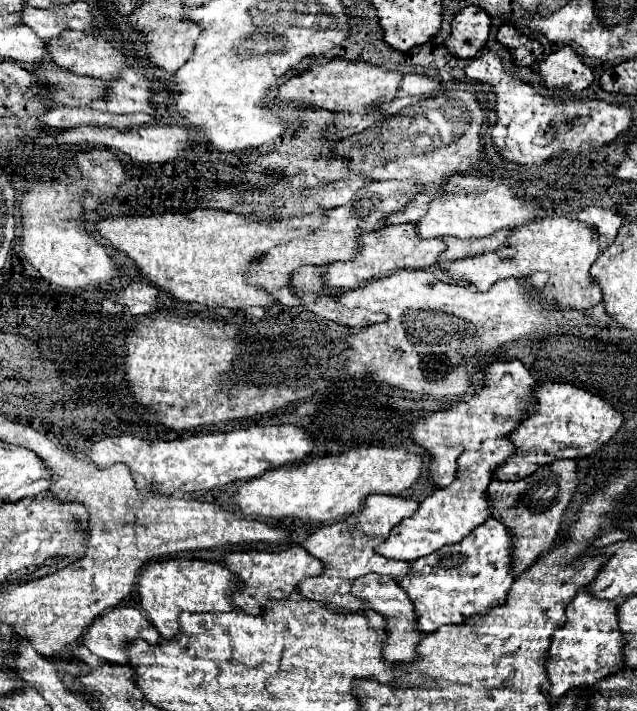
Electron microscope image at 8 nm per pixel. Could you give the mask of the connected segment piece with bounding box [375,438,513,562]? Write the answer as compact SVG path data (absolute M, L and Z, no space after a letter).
M507 438L487 440L473 450L465 450L459 456L455 480L449 486L439 488L431 496L427 496L419 504L419 512L415 512L411 518L405 518L397 526L393 526L389 538L385 542L381 542L375 548L375 552L385 558L391 558L391 560L411 562L411 560L427 556L443 546L463 540L473 528L477 528L481 522L485 522L491 516L491 508L489 508L485 490L491 482L491 472L499 464L503 464L503 460L507 460L509 454L513 454L513 444Z

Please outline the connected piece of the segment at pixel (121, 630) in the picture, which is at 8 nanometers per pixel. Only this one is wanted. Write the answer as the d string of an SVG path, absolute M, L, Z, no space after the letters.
M115 606L111 610L107 610L105 614L97 616L95 622L87 628L87 632L83 634L81 642L83 646L93 652L95 656L99 656L101 660L107 662L115 662L115 664L125 664L127 662L127 654L125 654L125 644L131 640L147 640L149 644L159 642L159 634L155 630L155 626L151 626L151 622L141 614L141 610L133 608L133 606Z

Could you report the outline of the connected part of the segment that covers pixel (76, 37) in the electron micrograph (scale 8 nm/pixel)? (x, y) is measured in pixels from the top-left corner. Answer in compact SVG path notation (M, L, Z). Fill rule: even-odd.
M67 32L67 34L61 34L59 38L53 38L49 44L47 44L47 52L49 52L49 58L63 70L69 70L69 72L77 72L77 74L89 74L89 76L95 76L95 78L103 78L103 80L111 80L111 78L117 78L117 74L127 68L127 58L123 52L119 52L115 48L113 42L107 42L107 40L97 40L95 36L91 34L83 34L83 32Z

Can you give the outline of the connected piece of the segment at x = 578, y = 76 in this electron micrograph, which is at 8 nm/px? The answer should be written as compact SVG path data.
M569 46L551 52L539 64L539 76L545 88L559 88L571 94L581 92L595 80L593 70L585 66Z

